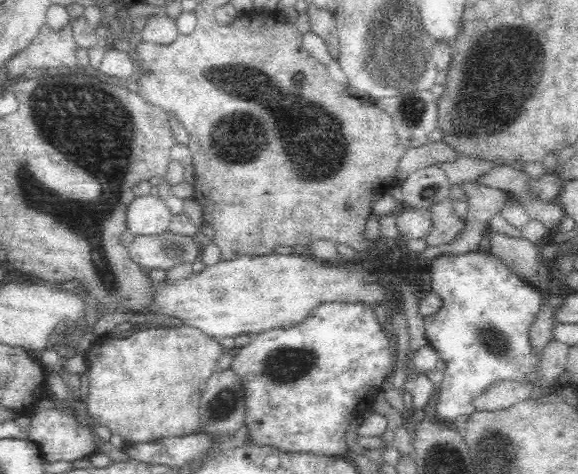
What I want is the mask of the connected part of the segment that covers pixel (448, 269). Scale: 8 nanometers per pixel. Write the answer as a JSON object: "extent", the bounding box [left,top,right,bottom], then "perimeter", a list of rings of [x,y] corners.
{"extent":[424,252,541,424],"perimeter":[[[470,252],[468,255],[440,256],[431,260],[432,291],[440,294],[444,299],[444,308],[436,314],[424,317],[426,337],[428,342],[436,348],[440,359],[446,362],[444,380],[439,384],[440,396],[437,407],[433,410],[438,417],[452,424],[460,415],[472,415],[476,410],[472,408],[472,396],[483,388],[492,384],[496,379],[509,379],[530,375],[534,382],[535,362],[529,356],[528,326],[534,322],[540,312],[541,294],[524,278],[517,278],[513,272],[487,252]]]}

